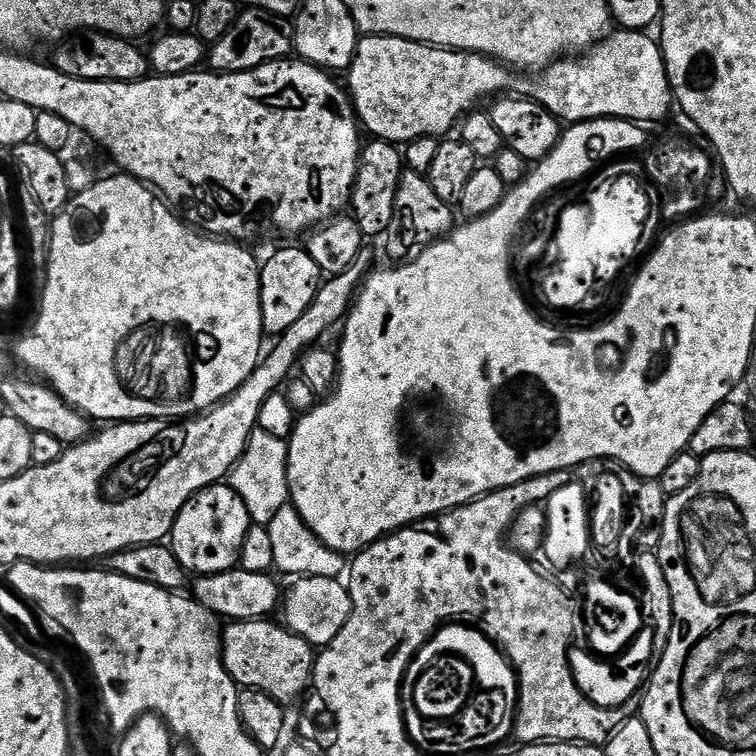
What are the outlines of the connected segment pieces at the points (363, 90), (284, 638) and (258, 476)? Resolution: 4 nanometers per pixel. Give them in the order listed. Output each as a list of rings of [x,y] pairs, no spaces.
[[[364,34],[346,76],[346,91],[363,131],[372,132],[368,134],[377,140],[403,146],[423,136],[447,137],[483,96],[496,98],[507,93],[514,72],[477,52],[455,52],[397,36]]]
[[[265,618],[225,623],[222,628],[224,665],[241,689],[265,692],[280,705],[288,706],[309,689],[316,654],[308,641],[291,633],[283,623],[272,622]]]
[[[259,426],[251,432],[242,458],[230,473],[230,486],[246,504],[253,523],[267,526],[282,506],[289,503],[288,443]]]

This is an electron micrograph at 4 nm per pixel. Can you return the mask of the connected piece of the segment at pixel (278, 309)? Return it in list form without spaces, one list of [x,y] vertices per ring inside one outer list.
[[[307,247],[280,248],[260,265],[260,301],[262,302],[262,326],[269,337],[275,338],[290,330],[314,302],[322,283],[318,262],[310,258]]]

